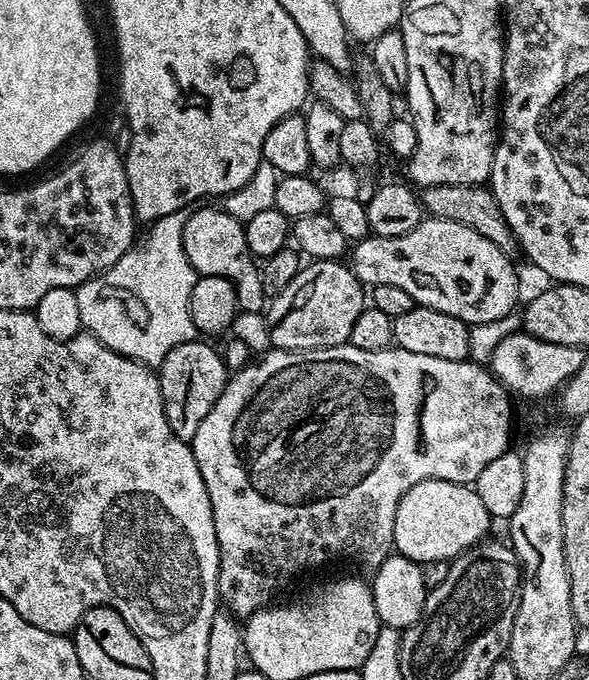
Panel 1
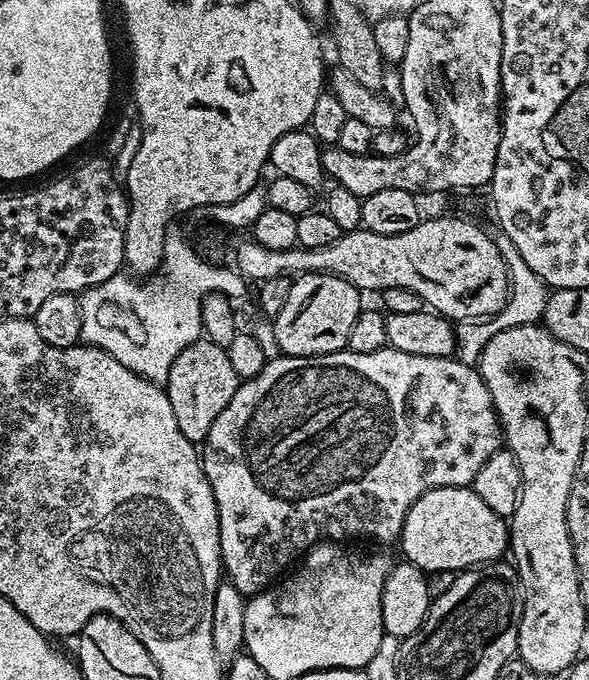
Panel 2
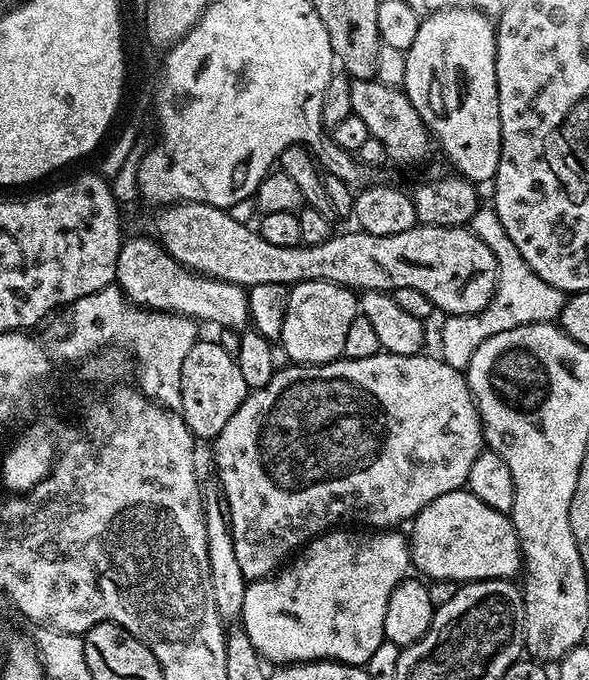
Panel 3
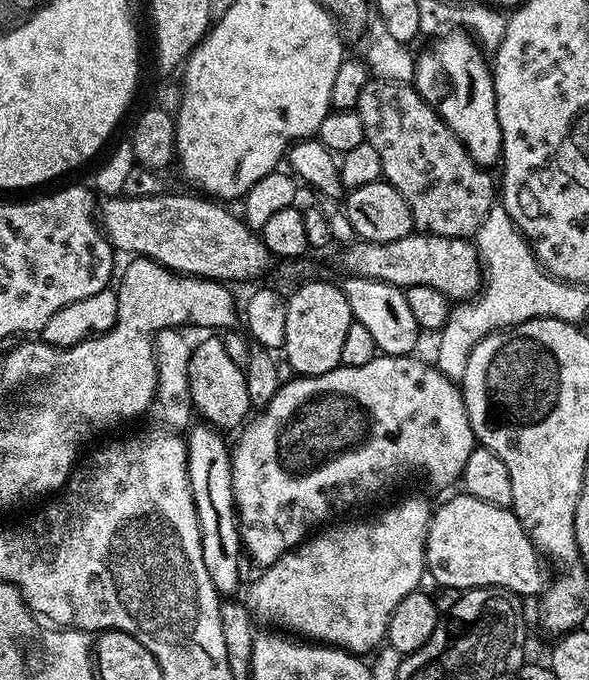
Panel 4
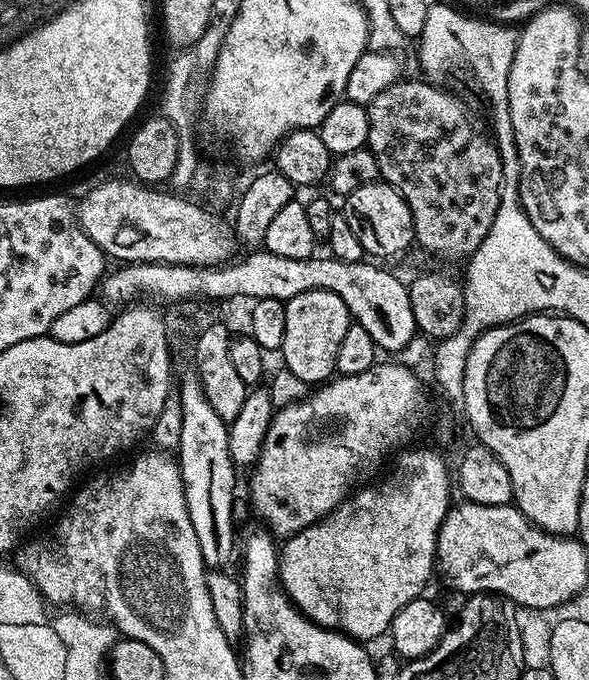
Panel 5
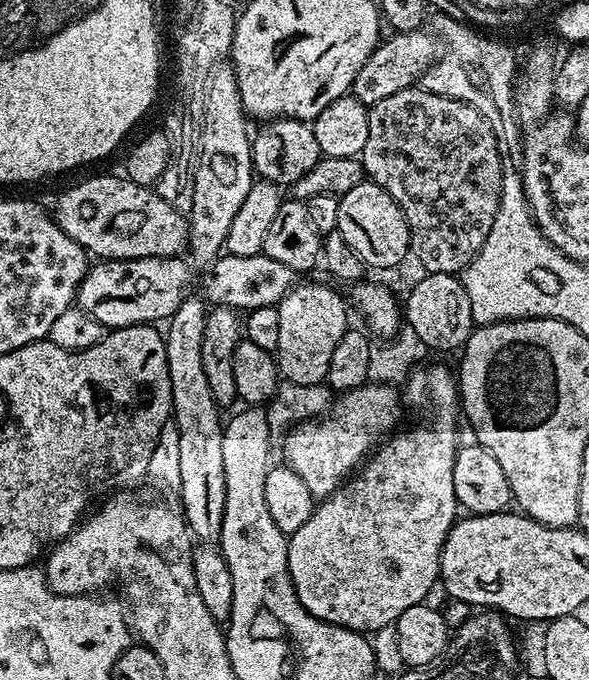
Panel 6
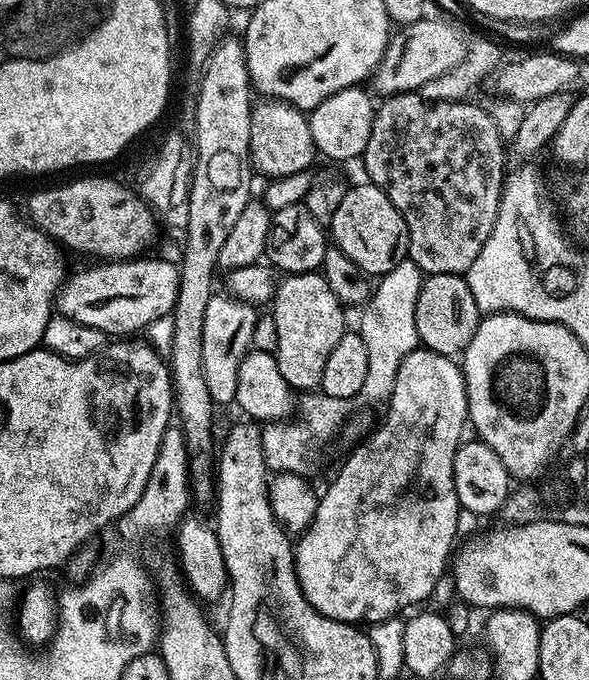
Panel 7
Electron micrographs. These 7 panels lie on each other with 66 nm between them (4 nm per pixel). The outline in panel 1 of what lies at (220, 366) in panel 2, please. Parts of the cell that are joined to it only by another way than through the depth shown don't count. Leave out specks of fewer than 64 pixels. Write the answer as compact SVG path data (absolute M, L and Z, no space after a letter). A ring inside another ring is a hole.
M197 338L174 346L174 350L166 354L158 369L166 422L170 422L170 430L174 430L178 438L189 442L194 438L198 426L202 426L202 418L206 418L206 414L214 410L214 402L218 402L230 375L223 355L202 341L204 340Z

